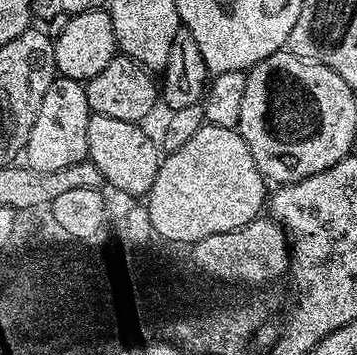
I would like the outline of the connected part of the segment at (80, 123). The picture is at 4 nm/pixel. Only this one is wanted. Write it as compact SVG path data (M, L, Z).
M62 75L56 76L49 91L45 91L41 111L37 111L37 123L33 123L33 131L27 140L26 164L37 171L57 171L61 167L69 167L71 163L84 160L87 157L89 119L92 115L87 106L84 82Z

